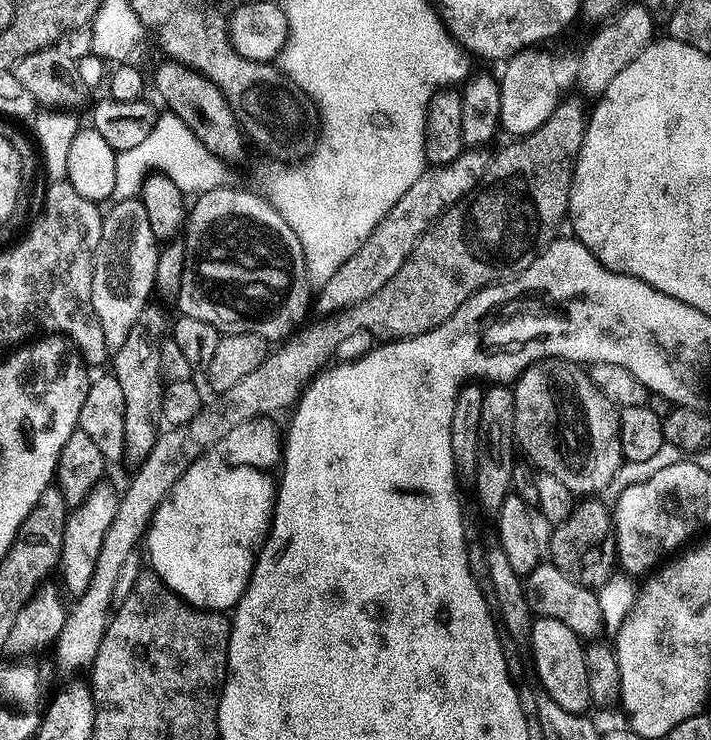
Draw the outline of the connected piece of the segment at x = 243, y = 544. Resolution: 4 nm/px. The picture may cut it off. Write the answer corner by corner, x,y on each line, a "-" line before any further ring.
268,418
251,420
242,426
234,426
226,438
222,438
217,444
212,445
207,450
201,451
199,456
188,469
182,474
174,486
169,490
169,494
157,506
156,512
153,513
151,523
146,531
146,542
148,540
148,556
152,559
151,571
159,576
161,582
168,587
169,591
175,593
185,604
196,610
207,610
217,614
223,613
223,608
227,610
235,609
236,604
240,601
241,594
247,589
248,580
252,576
252,566
256,563
258,555
258,545
267,537
269,527
272,522
272,513
274,511
274,480
267,476
264,471
271,464
274,466
281,463
282,457
282,432
272,425
273,421

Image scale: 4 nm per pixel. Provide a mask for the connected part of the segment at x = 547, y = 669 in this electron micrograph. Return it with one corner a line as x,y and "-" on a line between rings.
548,616
533,619
527,636
532,643
532,668
544,687
543,695
553,699
558,706
564,707
567,711
583,713
584,707
589,707
590,699
585,645
581,637
570,631
562,622
552,620

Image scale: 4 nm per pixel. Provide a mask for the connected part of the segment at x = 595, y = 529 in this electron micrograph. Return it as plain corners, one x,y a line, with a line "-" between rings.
584,498
580,505
557,526
546,540
547,559
575,584
601,585
609,575
608,566
614,562
610,549
610,508
600,498

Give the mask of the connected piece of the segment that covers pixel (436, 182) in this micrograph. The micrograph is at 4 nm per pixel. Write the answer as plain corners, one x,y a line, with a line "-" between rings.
464,150
450,163
437,167
436,172
429,171
421,176
402,198
393,206
384,218
375,226
373,233
362,242
355,254
346,258
334,274
319,289
320,297
315,297
314,308
320,312
343,313
356,304
361,304
366,298
378,294
398,270
406,262
406,258
416,248
417,242
424,236
425,232
448,211
453,208
463,196
468,196
476,189
476,184
482,178
482,174
488,168
489,153
484,150

